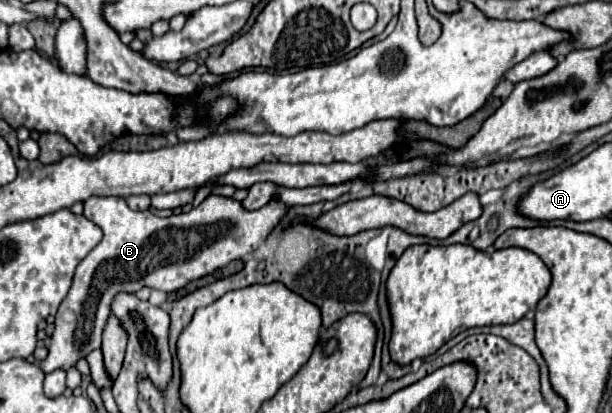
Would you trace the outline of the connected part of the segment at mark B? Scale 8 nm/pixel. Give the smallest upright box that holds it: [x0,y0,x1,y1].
[40,194,288,372]

